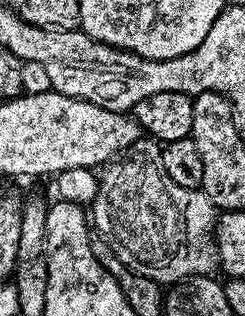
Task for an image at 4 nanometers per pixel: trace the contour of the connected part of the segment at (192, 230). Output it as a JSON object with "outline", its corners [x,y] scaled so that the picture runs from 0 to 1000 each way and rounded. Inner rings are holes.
{"outline":[[[576,434],[555,443],[543,465],[522,468],[502,491],[461,503],[453,516],[420,532],[416,551],[404,557],[408,595],[392,614],[388,636],[367,649],[371,715],[384,722],[388,741],[424,756],[433,775],[449,775],[449,788],[465,788],[482,826],[498,826],[498,839],[514,839],[535,858],[563,864],[580,877],[612,877],[612,889],[657,902],[698,902],[706,896],[747,896],[751,886],[776,883],[792,870],[861,873],[890,845],[882,763],[873,753],[873,709],[890,690],[890,658],[865,646],[857,623],[833,614],[829,601],[780,604],[743,585],[727,585],[714,573],[694,573],[694,547],[678,547],[678,535],[661,525],[653,468],[657,456],[641,443],[616,434]]]}

